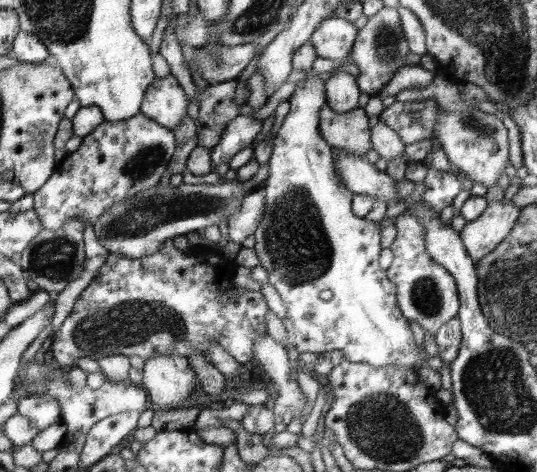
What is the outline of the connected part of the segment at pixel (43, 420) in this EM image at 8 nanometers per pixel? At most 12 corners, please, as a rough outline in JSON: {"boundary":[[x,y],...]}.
{"boundary":[[53,396],[18,401],[17,413],[40,431],[60,422],[61,406]]}

